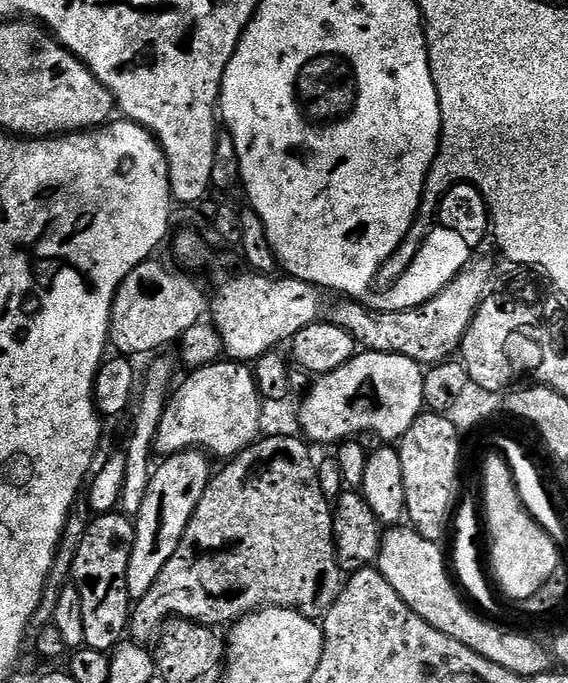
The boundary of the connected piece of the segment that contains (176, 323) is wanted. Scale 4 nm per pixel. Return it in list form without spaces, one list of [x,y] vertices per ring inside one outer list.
[[[156,258],[144,260],[118,286],[112,303],[108,334],[110,344],[119,355],[129,358],[156,354],[167,344],[175,345],[190,326],[201,323],[210,308],[210,296],[192,276],[184,272],[171,272]]]

